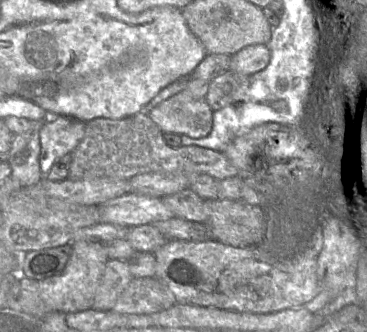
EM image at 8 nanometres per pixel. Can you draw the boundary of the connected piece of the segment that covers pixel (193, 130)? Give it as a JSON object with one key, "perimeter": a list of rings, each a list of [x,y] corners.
{"perimeter":[[[186,90],[146,110],[164,133],[201,138],[212,128],[213,109],[205,99],[195,99]]]}

